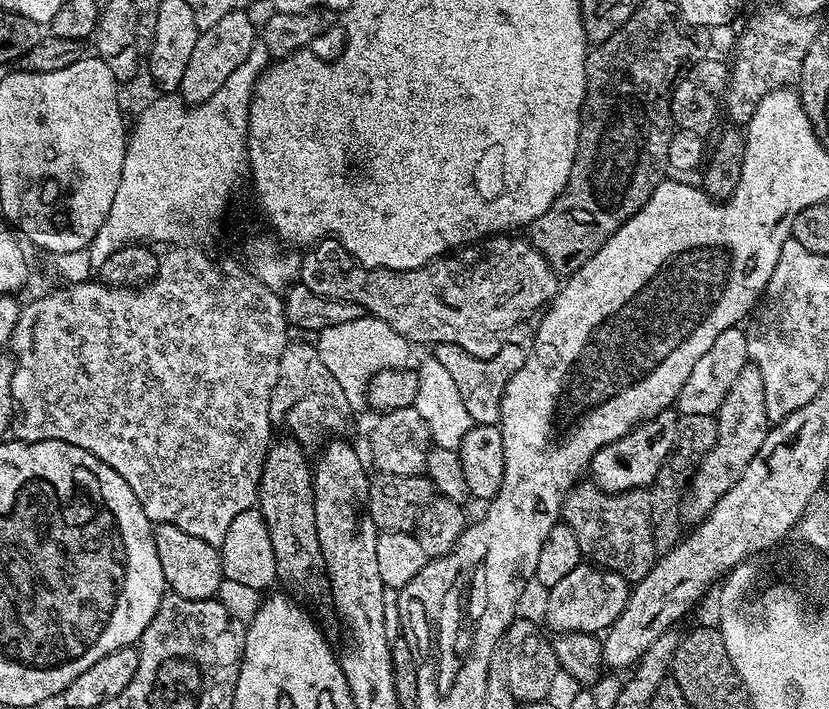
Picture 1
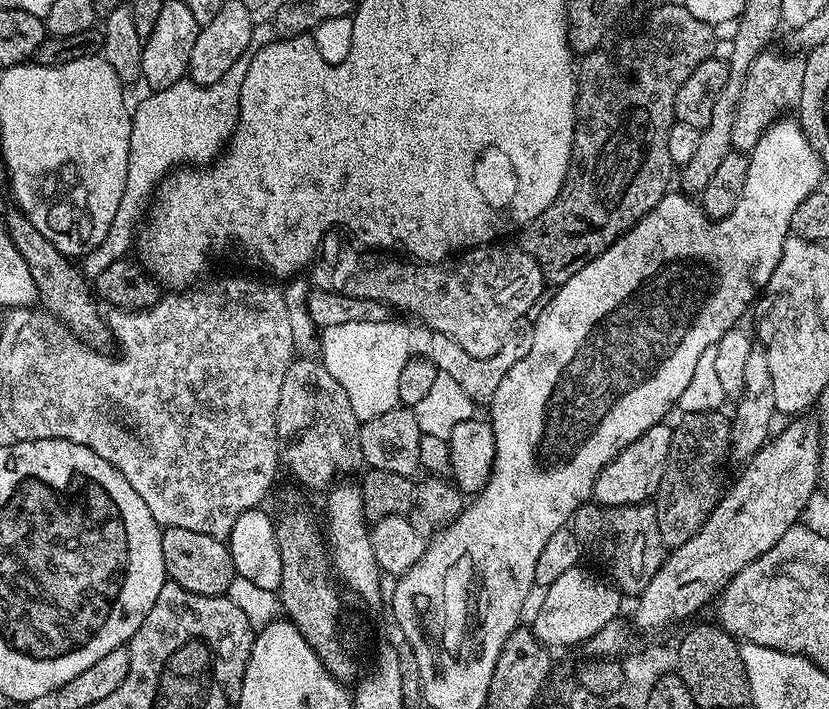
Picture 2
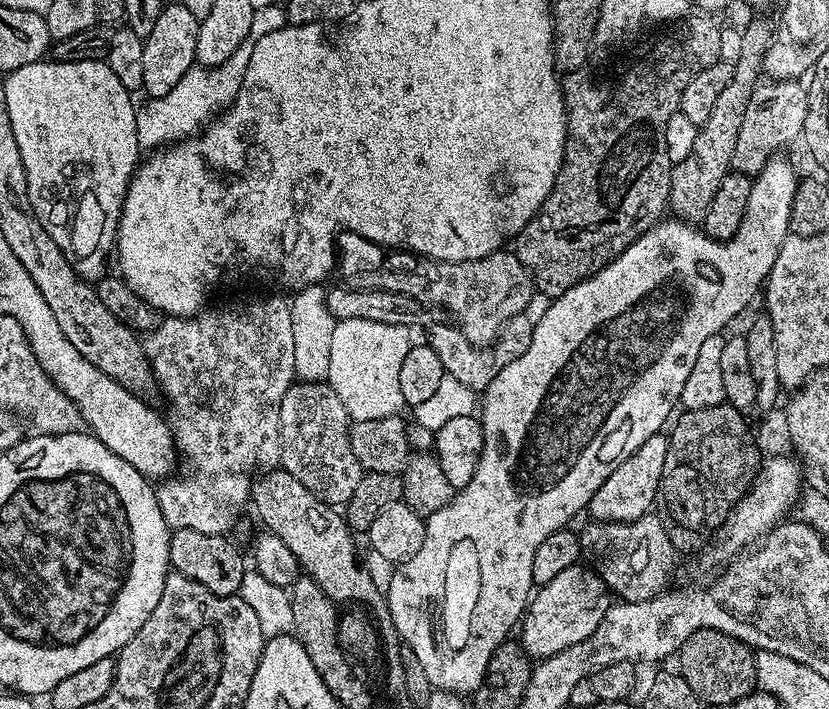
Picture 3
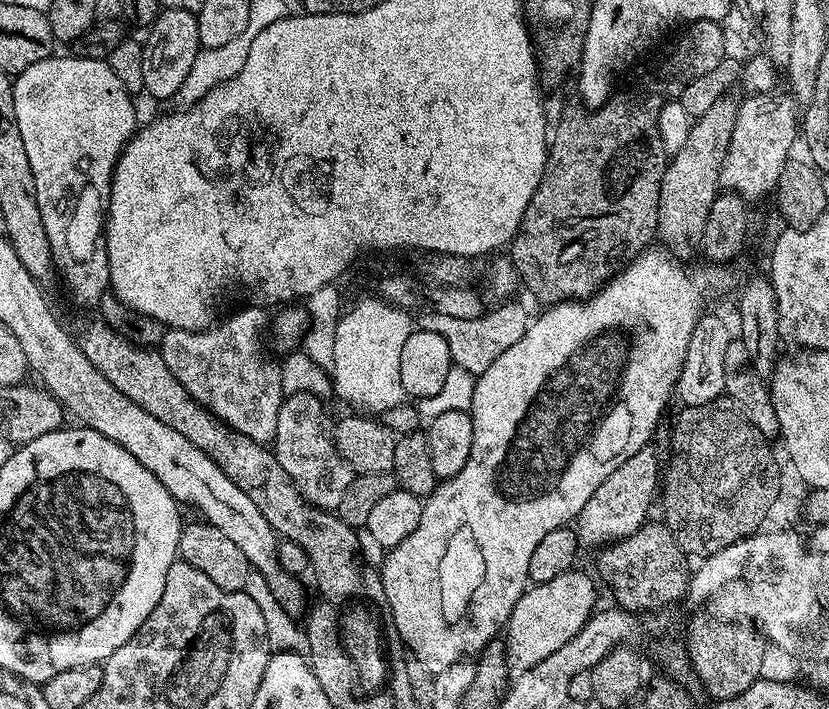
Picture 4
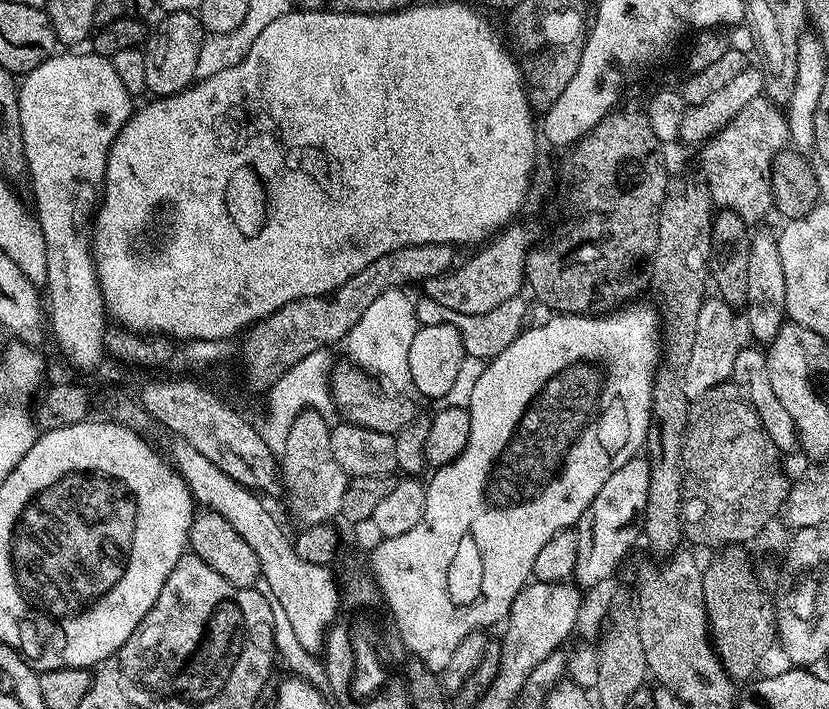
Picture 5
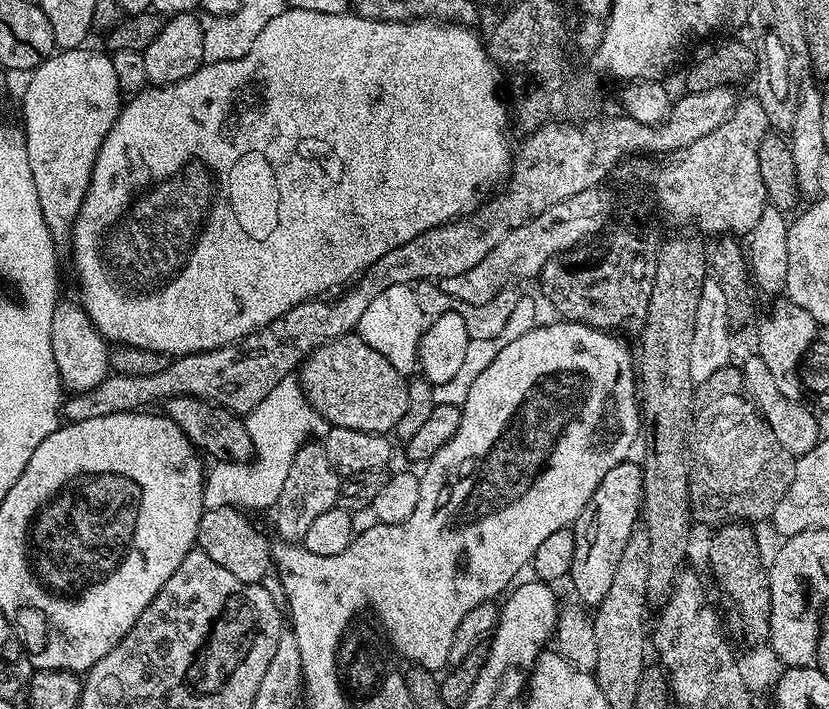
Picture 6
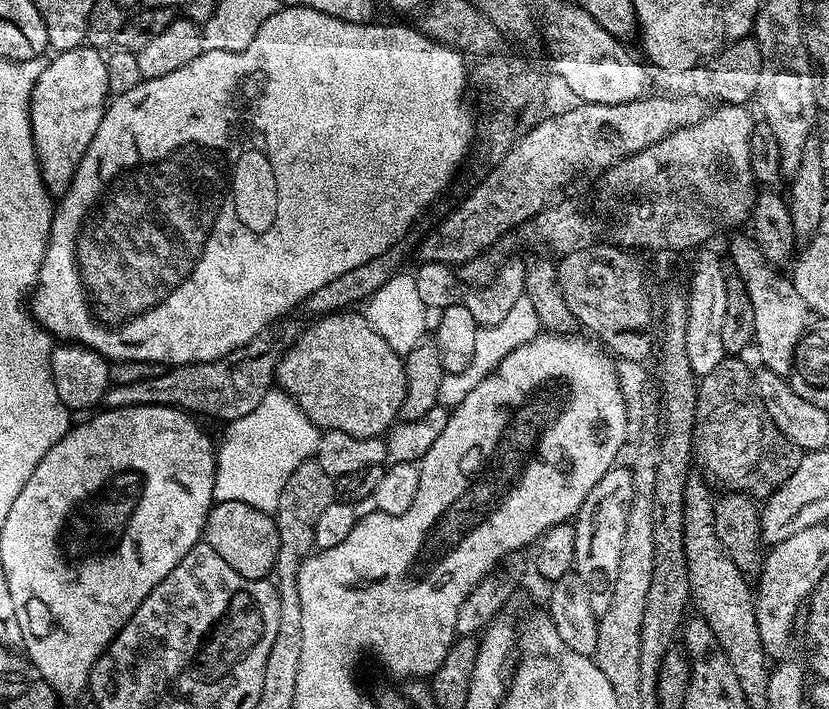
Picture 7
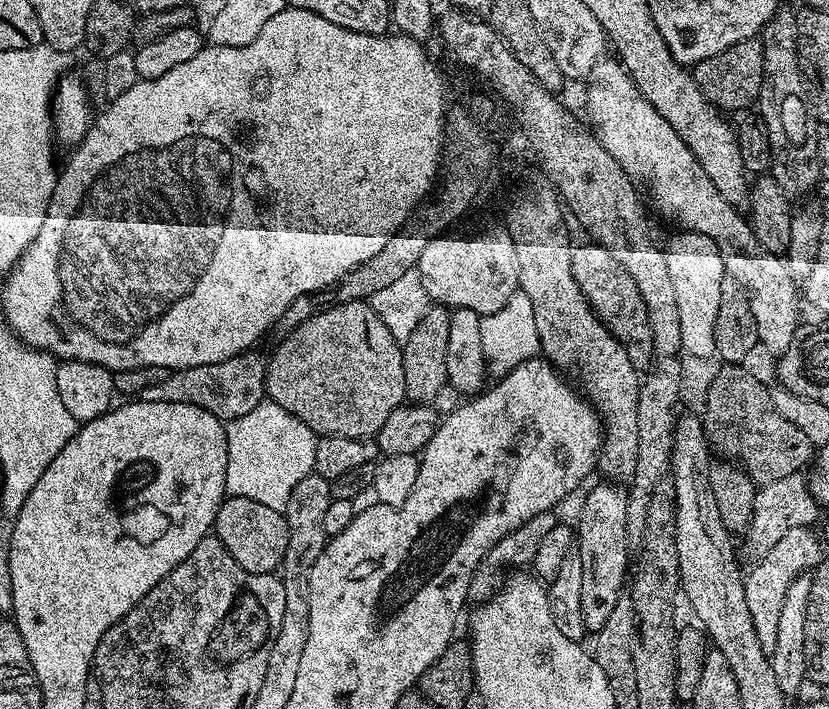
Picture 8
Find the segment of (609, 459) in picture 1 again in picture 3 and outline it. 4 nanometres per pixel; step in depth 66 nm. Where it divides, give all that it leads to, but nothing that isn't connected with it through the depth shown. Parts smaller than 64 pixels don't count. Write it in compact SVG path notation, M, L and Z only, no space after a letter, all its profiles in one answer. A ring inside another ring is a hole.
M657 434L646 438L646 442L642 442L642 446L638 446L638 450L634 450L634 454L630 454L630 458L626 458L626 462L622 462L622 466L618 466L618 470L614 470L606 482L602 482L602 486L598 486L598 494L594 494L588 503L587 515L592 515L589 517L593 521L609 520L615 524L649 515L653 511L658 486L662 482L662 466L666 462L667 449L667 435Z

